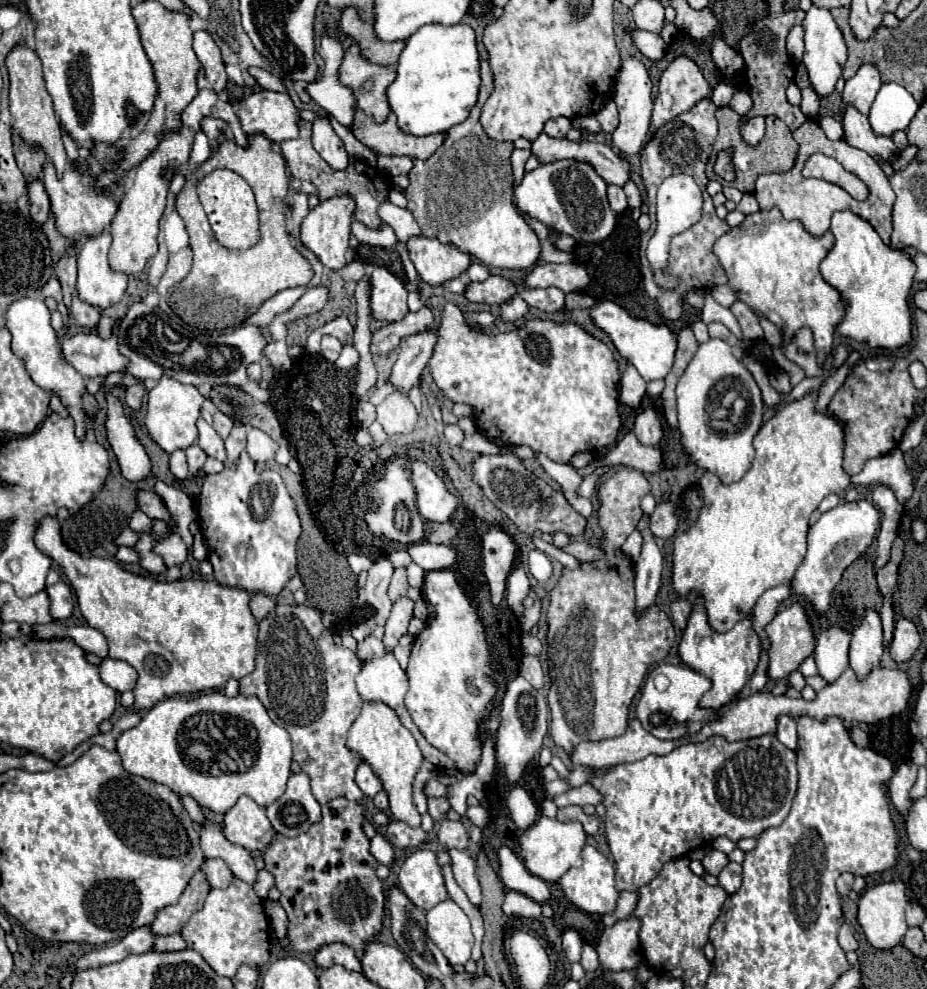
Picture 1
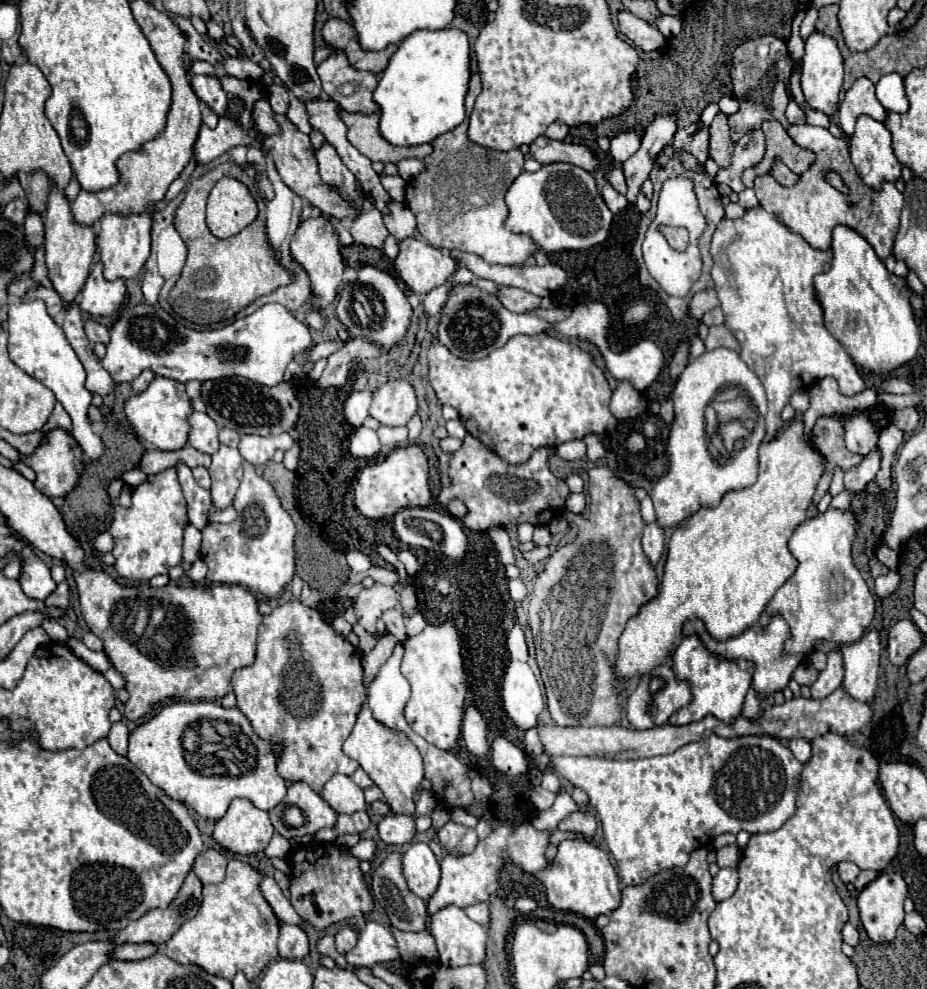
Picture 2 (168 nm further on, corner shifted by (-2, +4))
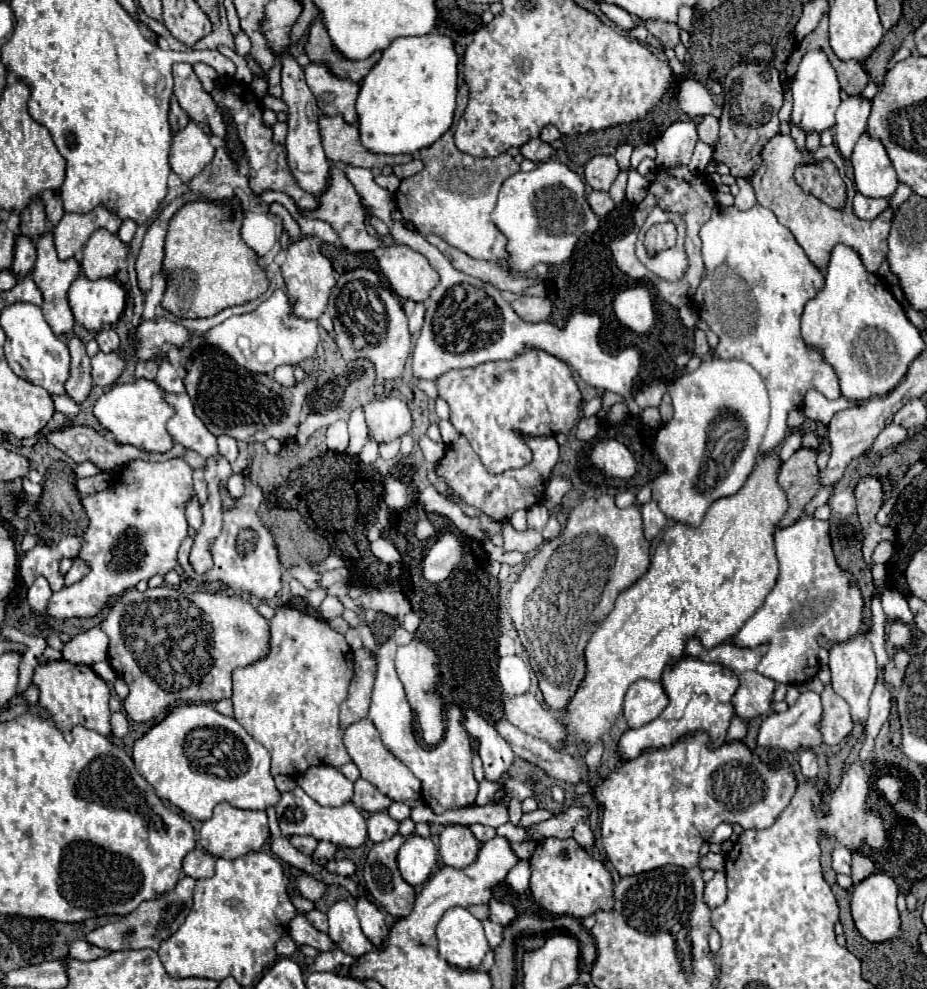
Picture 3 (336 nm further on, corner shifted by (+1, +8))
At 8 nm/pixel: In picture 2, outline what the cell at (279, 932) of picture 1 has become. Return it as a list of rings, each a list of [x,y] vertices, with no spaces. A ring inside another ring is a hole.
[[[281,924],[279,934],[279,956],[281,958],[305,958],[309,952],[309,942],[299,926]]]

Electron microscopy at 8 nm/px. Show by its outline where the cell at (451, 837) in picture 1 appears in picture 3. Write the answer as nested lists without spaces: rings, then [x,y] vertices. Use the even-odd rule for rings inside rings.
[[[448,824],[440,834],[440,858],[444,864],[454,868],[466,868],[476,860],[480,842],[468,826]]]

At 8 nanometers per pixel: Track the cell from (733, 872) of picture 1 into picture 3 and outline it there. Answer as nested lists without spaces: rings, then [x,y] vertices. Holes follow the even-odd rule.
[[[720,870],[716,872],[716,876],[706,882],[706,888],[704,888],[704,900],[710,908],[716,908],[718,904],[722,904],[726,900],[726,872]]]

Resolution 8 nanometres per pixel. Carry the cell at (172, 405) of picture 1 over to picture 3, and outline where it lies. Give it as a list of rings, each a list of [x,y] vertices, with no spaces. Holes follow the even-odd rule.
[[[140,378],[130,384],[116,384],[96,400],[94,416],[114,434],[120,444],[134,444],[148,452],[168,452],[174,444],[166,430],[166,422],[174,416],[174,408],[166,402],[164,390],[154,380]]]

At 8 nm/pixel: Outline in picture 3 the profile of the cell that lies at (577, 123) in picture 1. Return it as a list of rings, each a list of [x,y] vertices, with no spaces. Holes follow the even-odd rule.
[[[594,156],[588,164],[586,164],[586,182],[594,188],[594,190],[610,190],[612,182],[618,176],[618,164],[614,160],[614,156]]]

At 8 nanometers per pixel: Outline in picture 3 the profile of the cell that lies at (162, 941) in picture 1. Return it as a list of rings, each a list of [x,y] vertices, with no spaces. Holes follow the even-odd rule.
[[[78,940],[70,946],[70,958],[76,958],[76,960],[96,960],[96,958],[102,958],[110,954],[108,950],[104,948],[98,948],[86,940]]]

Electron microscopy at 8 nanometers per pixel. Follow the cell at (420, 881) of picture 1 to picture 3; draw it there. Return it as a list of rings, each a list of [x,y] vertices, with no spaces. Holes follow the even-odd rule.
[[[414,836],[406,840],[398,852],[398,868],[410,886],[424,884],[438,862],[438,850],[430,838]]]

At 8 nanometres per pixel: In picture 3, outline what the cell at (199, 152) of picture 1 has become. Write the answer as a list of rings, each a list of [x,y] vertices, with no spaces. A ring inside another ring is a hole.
[[[126,218],[126,220],[122,222],[120,230],[118,230],[118,238],[120,238],[122,242],[130,242],[130,240],[132,240],[132,236],[134,236],[134,232],[136,232],[136,228],[138,228],[138,224],[136,224],[134,220]]]

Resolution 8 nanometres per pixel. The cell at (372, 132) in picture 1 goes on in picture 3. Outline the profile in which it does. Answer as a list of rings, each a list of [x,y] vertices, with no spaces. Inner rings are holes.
[[[320,114],[320,132],[322,132],[322,144],[328,162],[346,162],[352,166],[370,168],[374,172],[382,170],[384,166],[394,164],[406,164],[414,156],[412,154],[398,154],[398,156],[386,156],[386,154],[374,154],[368,152],[360,142],[360,130],[358,124],[344,122],[342,116],[324,116]]]

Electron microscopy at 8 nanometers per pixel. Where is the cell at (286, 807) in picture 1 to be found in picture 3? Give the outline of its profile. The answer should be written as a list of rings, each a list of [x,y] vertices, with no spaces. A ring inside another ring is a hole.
[[[300,786],[282,794],[282,798],[276,806],[276,816],[278,816],[278,824],[280,824],[280,830],[284,836],[308,834],[308,836],[314,836],[316,840],[334,842],[340,848],[358,848],[366,840],[364,816],[358,812],[358,808],[352,802],[344,804],[340,808],[324,808],[316,800],[312,800]]]

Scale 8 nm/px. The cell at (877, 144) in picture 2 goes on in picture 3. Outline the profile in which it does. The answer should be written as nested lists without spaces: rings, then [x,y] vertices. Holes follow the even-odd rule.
[[[864,132],[854,146],[850,162],[854,168],[854,182],[858,192],[872,198],[894,194],[898,178],[886,148],[878,138]]]

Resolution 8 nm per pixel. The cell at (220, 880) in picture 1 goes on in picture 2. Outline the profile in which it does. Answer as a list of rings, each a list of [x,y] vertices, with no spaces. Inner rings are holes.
[[[209,848],[205,854],[199,854],[193,864],[193,872],[203,884],[219,884],[225,878],[225,868],[227,856],[217,848]]]

